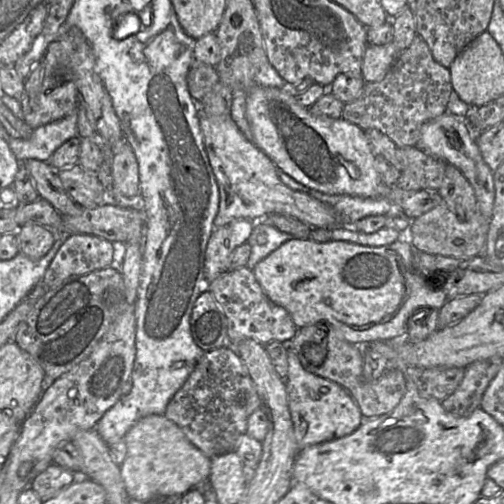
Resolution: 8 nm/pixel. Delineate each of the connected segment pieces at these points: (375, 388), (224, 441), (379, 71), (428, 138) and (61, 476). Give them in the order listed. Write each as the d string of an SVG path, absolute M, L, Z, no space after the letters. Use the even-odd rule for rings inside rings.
M316 324L299 328L297 334L287 343L288 349L293 350L302 366L309 372L340 384L354 398L364 419L391 412L401 401L406 392L406 377L402 368L389 367L376 380L367 381L363 377L364 351L361 345L346 341L342 334L329 324ZM306 343L315 343L326 347L327 355L320 366L311 364L304 355L303 347Z
M224 346L204 352L183 386L169 401L163 415L174 422L196 448L212 458L235 451L241 436L246 433L248 417L258 408L262 408L262 402L247 367L233 347Z
M392 41L381 46L367 44L361 67L364 81L371 83L384 79L399 53Z
M448 112L425 123L421 128L418 146L429 155L457 167L471 184L480 213L490 220L495 199L494 172L483 160L475 135L464 120L454 117Z
M51 463L32 480L29 488L33 489L40 499L45 502L55 497L75 480L76 474L73 471L56 463Z

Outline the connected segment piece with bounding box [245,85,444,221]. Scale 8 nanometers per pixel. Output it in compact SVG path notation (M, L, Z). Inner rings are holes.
M288 85L251 89L246 96L245 114L257 148L278 170L303 186L328 195L383 198L411 221L444 202L435 190L410 191L386 185L376 167L365 131L341 117L332 119L313 115L309 108L297 104ZM350 163L358 169L357 178L352 178L346 169Z

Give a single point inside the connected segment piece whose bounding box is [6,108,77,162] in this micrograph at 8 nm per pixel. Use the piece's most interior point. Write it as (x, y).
(45, 139)

